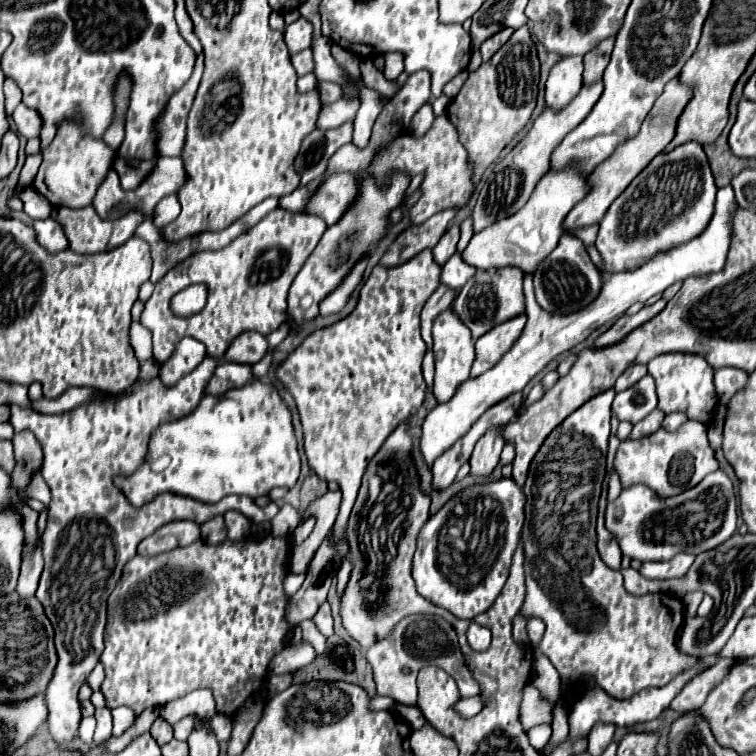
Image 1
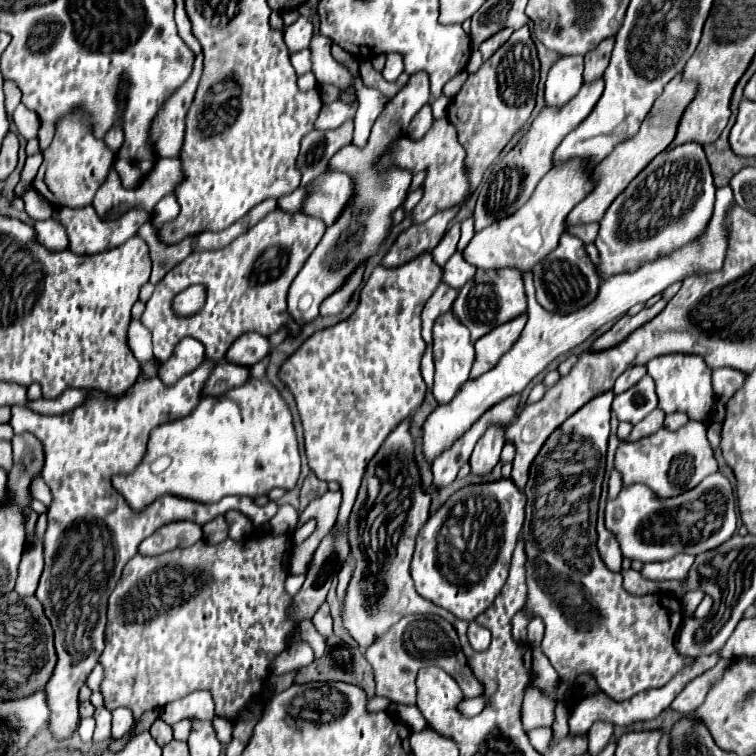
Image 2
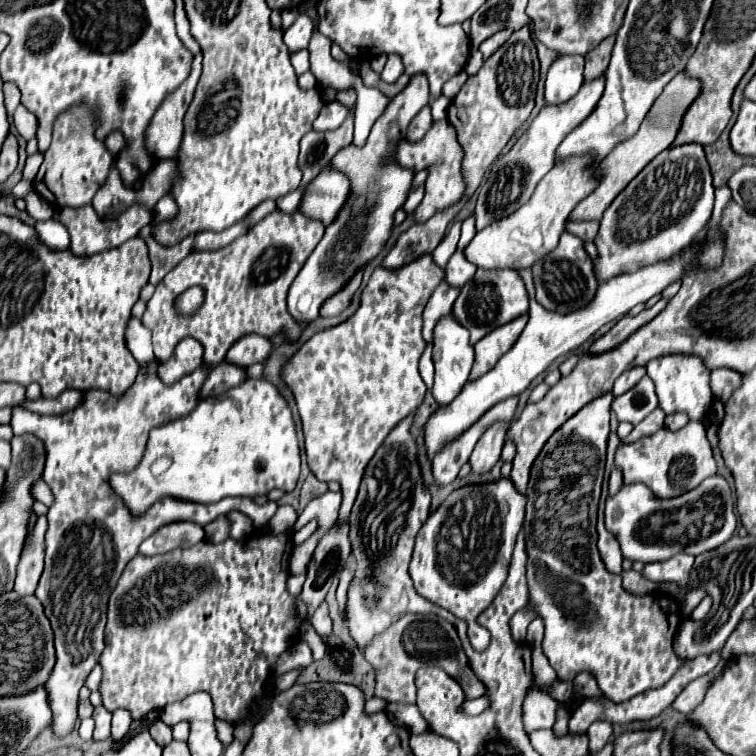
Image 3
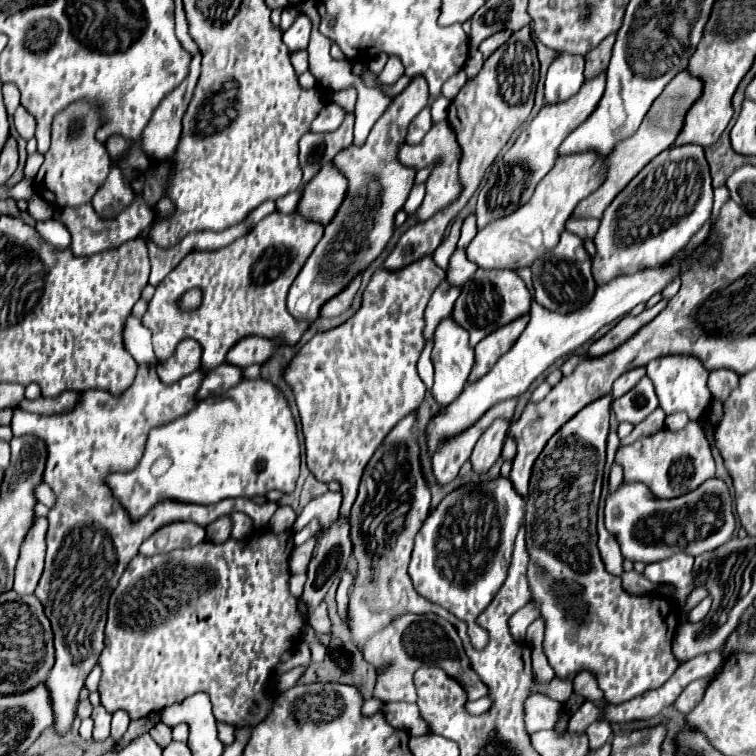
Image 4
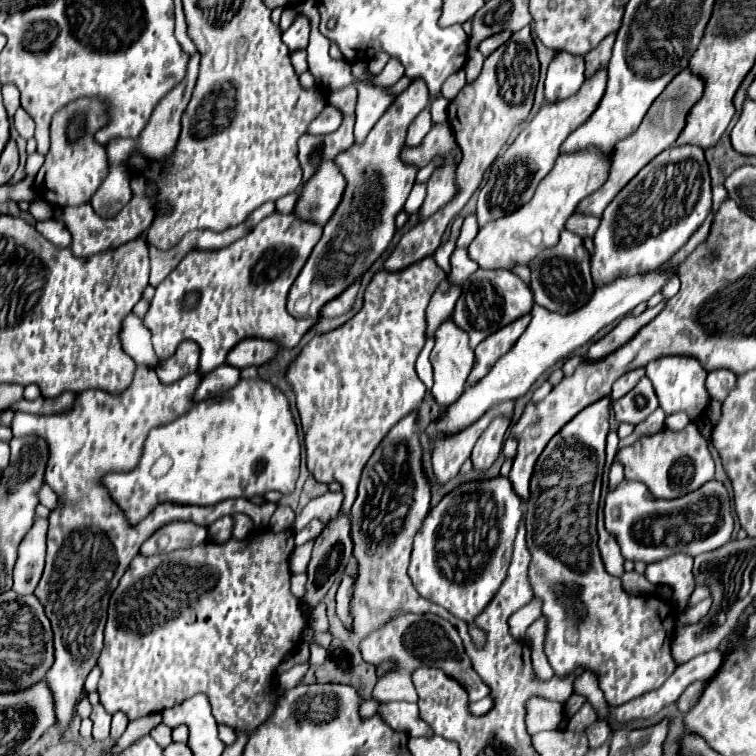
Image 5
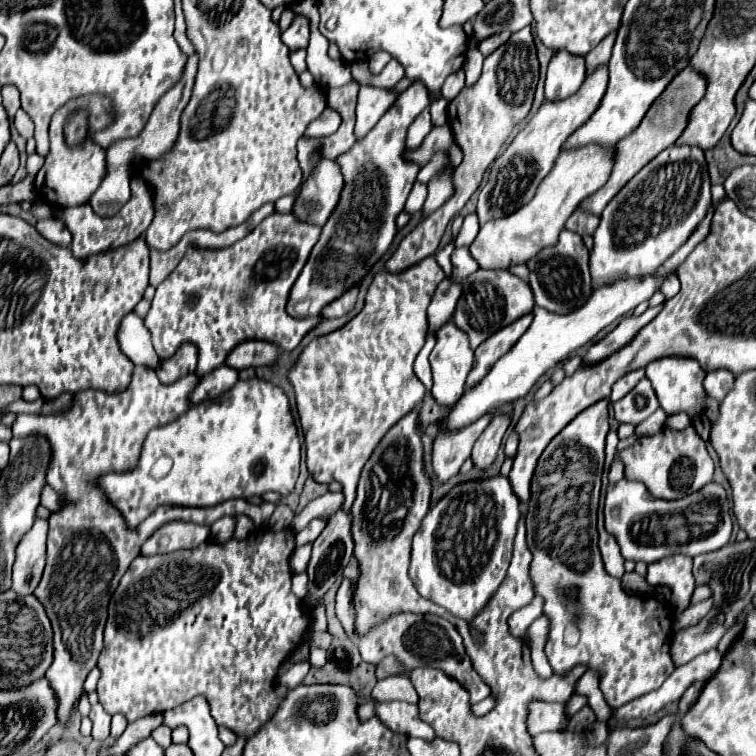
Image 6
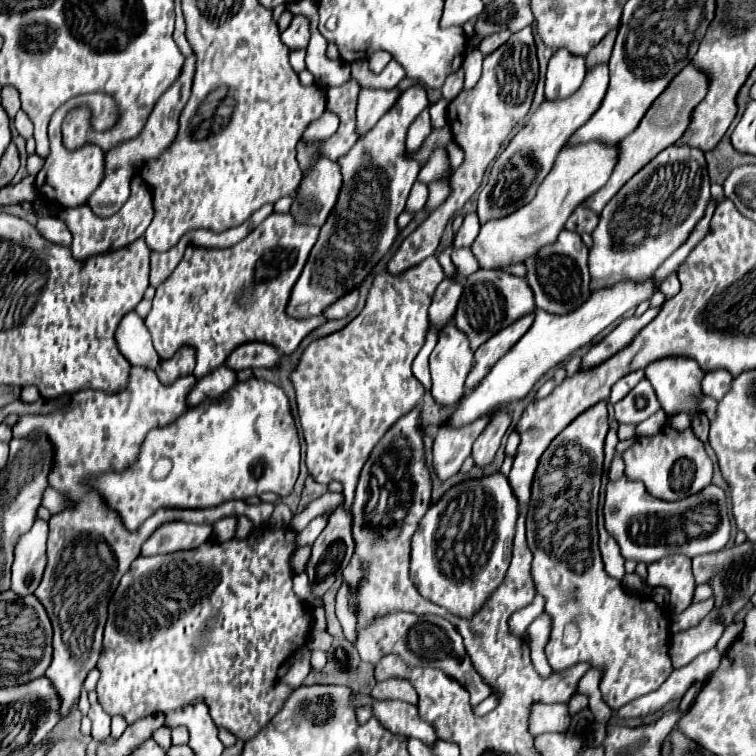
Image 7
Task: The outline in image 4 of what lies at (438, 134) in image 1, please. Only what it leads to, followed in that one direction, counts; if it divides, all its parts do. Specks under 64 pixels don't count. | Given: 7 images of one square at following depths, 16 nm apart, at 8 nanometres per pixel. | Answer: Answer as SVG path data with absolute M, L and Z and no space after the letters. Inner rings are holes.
M438 122L438 124L434 124L434 126L430 128L430 132L426 134L426 138L424 138L420 144L416 144L416 146L404 144L404 146L400 148L398 158L400 158L402 164L414 166L416 170L420 170L420 168L424 168L424 166L428 166L428 164L436 164L434 170L432 170L432 174L430 174L430 178L428 178L428 182L426 182L426 198L424 198L422 206L420 206L418 212L416 212L416 216L418 216L420 222L428 220L434 212L438 212L438 210L442 210L444 206L448 206L448 204L450 204L452 200L456 200L456 196L460 194L460 190L462 190L462 186L460 186L460 182L458 182L460 154L462 154L462 152L460 152L460 146L458 146L458 142L456 142L456 134L454 134L454 130L452 130L452 126L450 126L448 122Z

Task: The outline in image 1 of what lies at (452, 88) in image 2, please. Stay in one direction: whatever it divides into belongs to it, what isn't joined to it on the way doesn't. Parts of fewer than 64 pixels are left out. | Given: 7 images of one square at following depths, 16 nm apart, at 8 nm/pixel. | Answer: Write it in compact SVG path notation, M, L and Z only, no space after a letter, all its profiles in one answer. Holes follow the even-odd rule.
M464 70L464 72L460 72L460 74L456 74L446 86L444 86L444 94L448 96L448 98L454 98L458 92L460 92L460 88L462 88L462 84L466 82L466 78L468 78L468 72Z

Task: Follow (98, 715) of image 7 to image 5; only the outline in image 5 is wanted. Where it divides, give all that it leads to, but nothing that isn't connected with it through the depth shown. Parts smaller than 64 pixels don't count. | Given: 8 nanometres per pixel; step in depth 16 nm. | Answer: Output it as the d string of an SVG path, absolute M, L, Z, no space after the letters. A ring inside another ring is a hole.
M96 704L96 706L92 706L90 718L94 722L92 738L94 740L106 740L110 736L110 720L112 720L112 716L108 712L104 712L104 708L100 704Z

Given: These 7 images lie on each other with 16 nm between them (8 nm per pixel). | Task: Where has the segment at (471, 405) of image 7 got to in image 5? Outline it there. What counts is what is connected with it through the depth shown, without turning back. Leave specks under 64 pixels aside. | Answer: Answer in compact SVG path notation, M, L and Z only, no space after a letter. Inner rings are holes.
M670 270L666 274L660 272L650 272L650 274L640 274L640 276L630 276L630 278L620 278L614 280L612 284L600 286L594 290L592 298L588 304L578 308L576 312L570 314L554 314L548 312L540 306L534 304L532 308L532 324L528 330L520 336L520 340L492 366L492 370L474 386L468 386L460 400L452 404L446 412L446 416L438 418L434 422L436 432L460 432L460 428L466 428L468 424L476 422L480 416L484 416L492 406L502 404L506 400L518 400L522 398L532 384L548 370L552 368L558 360L568 358L574 350L590 342L604 326L612 324L614 320L626 316L630 310L634 310L640 302L648 302L656 292L662 290L664 282L676 274L676 270Z

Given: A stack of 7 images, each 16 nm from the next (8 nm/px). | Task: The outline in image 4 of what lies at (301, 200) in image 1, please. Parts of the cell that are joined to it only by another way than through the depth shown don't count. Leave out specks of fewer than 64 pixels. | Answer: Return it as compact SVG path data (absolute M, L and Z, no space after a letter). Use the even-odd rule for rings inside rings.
M296 190L296 192L292 192L292 194L284 196L284 198L280 198L276 202L276 210L280 210L280 212L286 214L294 213L298 200L300 200L300 190Z

